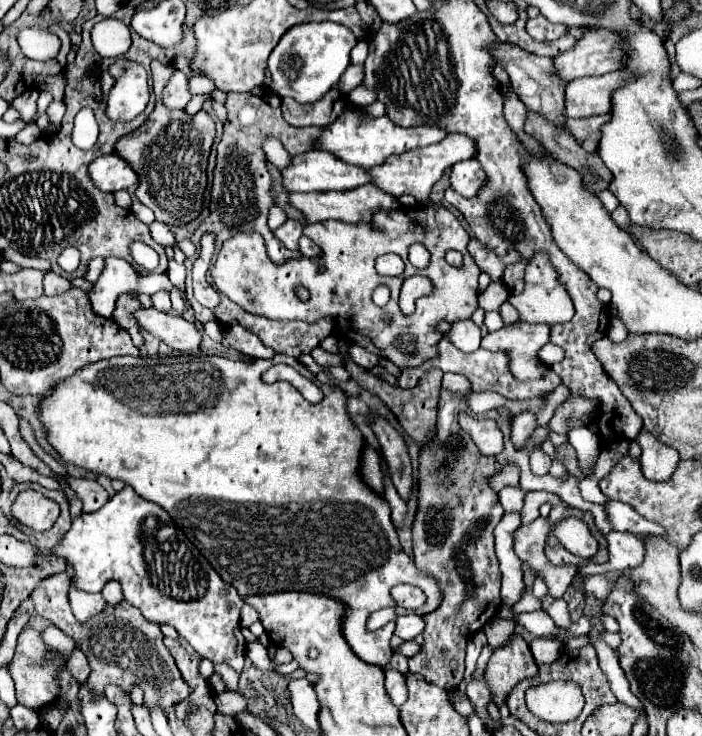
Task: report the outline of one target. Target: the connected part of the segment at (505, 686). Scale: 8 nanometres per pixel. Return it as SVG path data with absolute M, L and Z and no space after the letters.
M512 636L508 646L494 650L486 670L486 686L490 688L492 702L496 706L504 704L518 682L534 678L536 674L538 666L528 644L520 636Z

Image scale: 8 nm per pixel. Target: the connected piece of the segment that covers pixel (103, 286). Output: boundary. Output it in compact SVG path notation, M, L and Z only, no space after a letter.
M106 258L102 280L98 280L92 290L88 292L88 298L92 302L92 308L98 316L110 318L114 312L114 300L118 294L124 292L138 292L138 294L156 294L160 290L172 292L172 282L164 274L140 274L136 268L120 258Z

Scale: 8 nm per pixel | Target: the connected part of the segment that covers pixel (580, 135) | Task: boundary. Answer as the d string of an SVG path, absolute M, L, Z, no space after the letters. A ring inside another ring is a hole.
M602 114L602 116L590 116L590 118L578 118L566 120L566 128L570 130L570 134L574 136L574 140L586 150L586 152L596 152L598 146L598 138L600 138L600 126L606 124L610 120L610 114Z

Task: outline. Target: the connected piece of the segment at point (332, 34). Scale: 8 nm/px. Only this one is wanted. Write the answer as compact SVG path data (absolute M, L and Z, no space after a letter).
M306 22L296 24L286 32L270 54L268 68L272 72L272 90L280 98L294 98L300 104L320 100L334 84L338 84L344 70L350 66L350 50L356 46L356 36L342 24L334 22Z

